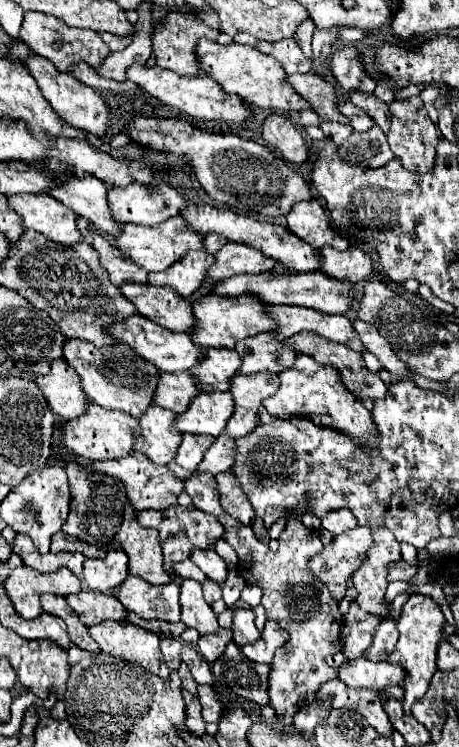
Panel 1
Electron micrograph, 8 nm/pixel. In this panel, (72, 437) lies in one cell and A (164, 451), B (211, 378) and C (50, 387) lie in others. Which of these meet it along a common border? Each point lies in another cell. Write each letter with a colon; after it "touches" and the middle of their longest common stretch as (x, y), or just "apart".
A: touches (136, 433)
B: apart
C: touches (80, 413)

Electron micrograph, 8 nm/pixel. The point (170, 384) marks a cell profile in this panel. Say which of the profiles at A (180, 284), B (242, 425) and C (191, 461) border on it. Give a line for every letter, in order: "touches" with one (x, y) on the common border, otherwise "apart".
A: apart
B: apart
C: apart

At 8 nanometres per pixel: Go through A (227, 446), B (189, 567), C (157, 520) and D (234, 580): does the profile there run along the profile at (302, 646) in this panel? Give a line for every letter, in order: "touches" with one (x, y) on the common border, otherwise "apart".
A: touches (205, 471)
B: apart
C: touches (215, 515)
D: touches (241, 575)

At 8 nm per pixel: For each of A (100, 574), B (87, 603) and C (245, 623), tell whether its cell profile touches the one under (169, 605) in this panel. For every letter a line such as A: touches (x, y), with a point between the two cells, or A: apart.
A: touches (120, 583)
B: touches (120, 602)
C: apart

